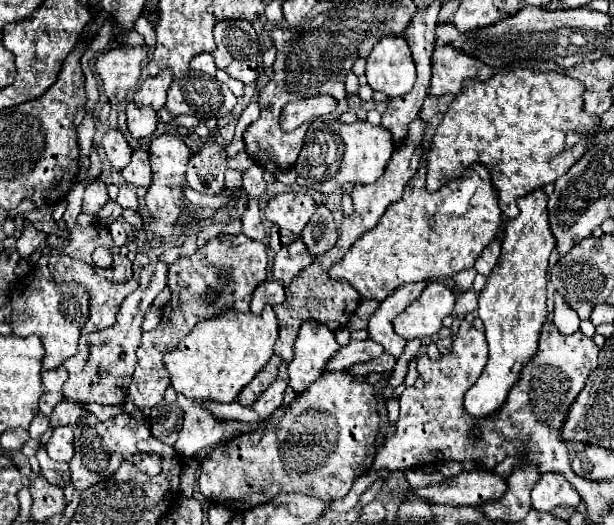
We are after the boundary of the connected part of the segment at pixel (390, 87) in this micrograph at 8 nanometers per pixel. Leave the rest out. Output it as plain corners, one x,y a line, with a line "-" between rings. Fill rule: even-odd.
382,37
374,45
366,63
366,79
374,91
382,91
390,99
412,89
416,69
404,37

